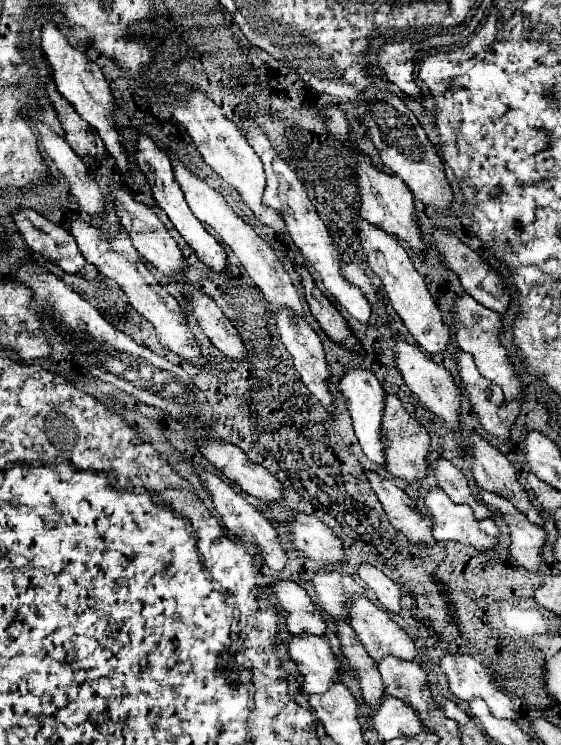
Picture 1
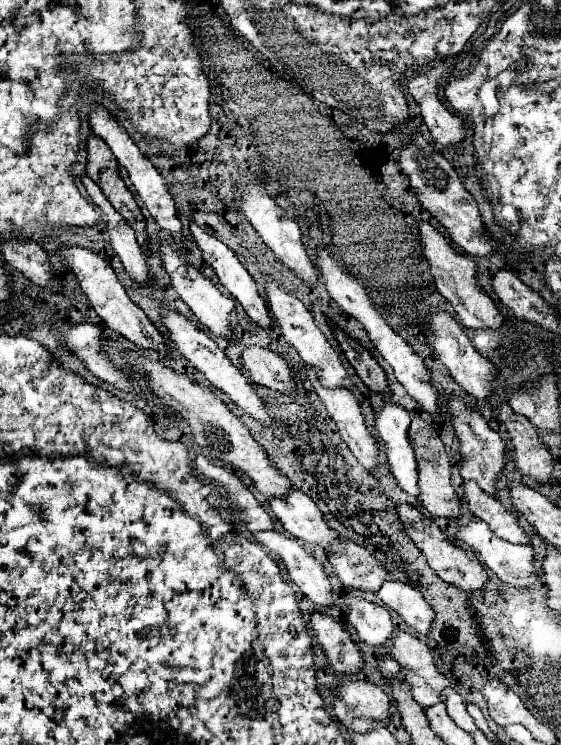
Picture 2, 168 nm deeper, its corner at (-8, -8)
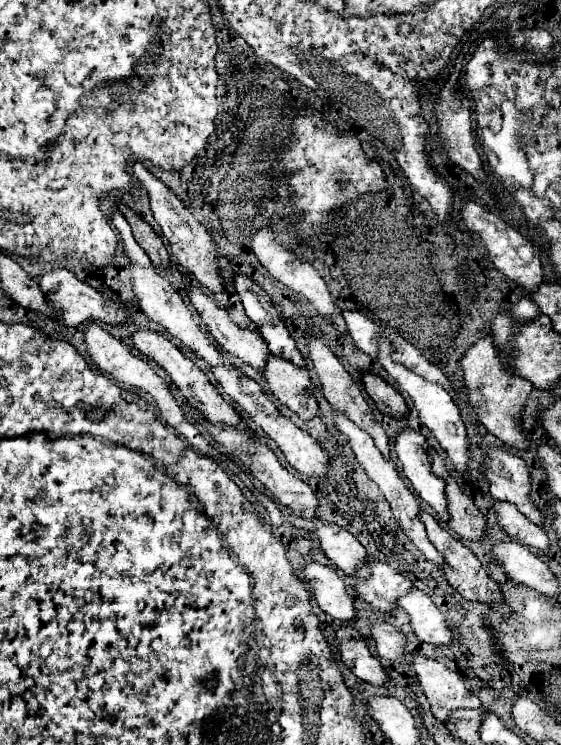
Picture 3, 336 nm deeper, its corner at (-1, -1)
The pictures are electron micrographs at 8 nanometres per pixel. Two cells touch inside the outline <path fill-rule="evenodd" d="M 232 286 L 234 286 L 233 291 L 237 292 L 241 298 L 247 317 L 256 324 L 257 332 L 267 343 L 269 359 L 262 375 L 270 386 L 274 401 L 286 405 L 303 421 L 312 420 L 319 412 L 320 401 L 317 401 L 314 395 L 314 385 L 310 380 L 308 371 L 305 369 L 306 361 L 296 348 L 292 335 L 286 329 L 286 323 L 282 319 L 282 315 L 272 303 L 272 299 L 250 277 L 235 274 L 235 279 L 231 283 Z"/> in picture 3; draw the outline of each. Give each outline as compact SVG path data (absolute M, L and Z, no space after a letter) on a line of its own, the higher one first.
M235 274L232 286L233 291L241 298L247 317L256 324L257 332L266 341L269 354L305 368L306 361L296 348L296 343L272 299L246 275Z
M269 354L262 375L274 401L286 405L303 421L312 420L319 412L320 401L314 395L314 385L305 368Z

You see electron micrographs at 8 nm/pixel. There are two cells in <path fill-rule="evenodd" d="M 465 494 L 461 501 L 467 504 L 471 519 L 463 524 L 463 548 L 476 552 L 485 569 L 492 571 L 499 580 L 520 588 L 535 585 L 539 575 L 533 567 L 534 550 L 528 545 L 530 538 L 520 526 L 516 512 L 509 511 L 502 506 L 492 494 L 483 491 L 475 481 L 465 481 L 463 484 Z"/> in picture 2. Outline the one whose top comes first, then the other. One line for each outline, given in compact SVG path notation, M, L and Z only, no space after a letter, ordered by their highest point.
M465 481L463 488L465 494L461 497L461 501L467 504L471 517L484 520L490 530L502 540L528 545L530 538L520 526L516 512L502 506L492 494L483 491L475 481Z
M471 517L470 522L463 524L463 542L465 542L465 544L462 545L463 548L468 548L476 552L485 569L492 571L502 582L525 588L535 585L539 581L539 575L533 567L533 548L529 545L514 544L498 538L487 526L487 523L484 523L484 520Z

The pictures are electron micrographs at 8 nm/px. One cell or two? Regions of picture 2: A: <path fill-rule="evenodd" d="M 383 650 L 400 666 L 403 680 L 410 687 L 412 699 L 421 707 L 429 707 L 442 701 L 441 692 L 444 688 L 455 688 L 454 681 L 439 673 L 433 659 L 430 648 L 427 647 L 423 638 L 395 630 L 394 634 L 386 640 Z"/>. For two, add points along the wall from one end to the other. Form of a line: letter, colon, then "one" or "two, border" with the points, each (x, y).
A: one

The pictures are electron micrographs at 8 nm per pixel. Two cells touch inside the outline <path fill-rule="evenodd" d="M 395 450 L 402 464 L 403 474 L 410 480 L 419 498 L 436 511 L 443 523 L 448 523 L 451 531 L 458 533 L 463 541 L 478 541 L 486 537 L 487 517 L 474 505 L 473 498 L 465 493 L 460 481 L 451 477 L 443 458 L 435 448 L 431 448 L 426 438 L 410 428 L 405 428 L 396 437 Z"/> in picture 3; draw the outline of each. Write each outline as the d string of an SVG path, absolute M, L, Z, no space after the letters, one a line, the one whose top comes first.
M405 428L396 437L395 450L402 464L403 474L414 486L419 498L428 503L443 523L450 521L446 484L442 476L432 471L430 444L420 433Z
M430 448L429 454L433 459L432 471L442 476L446 484L445 492L447 492L450 513L448 527L454 533L458 533L463 541L482 540L487 535L487 517L474 505L473 498L465 493L460 481L451 477L443 458L435 451L435 448Z

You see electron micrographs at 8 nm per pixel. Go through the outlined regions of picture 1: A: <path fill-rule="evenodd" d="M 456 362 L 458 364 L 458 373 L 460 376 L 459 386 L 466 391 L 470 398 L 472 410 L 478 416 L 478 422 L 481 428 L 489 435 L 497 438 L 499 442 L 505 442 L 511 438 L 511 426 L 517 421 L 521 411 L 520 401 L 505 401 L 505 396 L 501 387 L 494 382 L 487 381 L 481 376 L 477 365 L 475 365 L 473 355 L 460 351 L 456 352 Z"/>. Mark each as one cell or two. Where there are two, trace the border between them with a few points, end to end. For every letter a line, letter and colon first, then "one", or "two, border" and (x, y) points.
A: one

